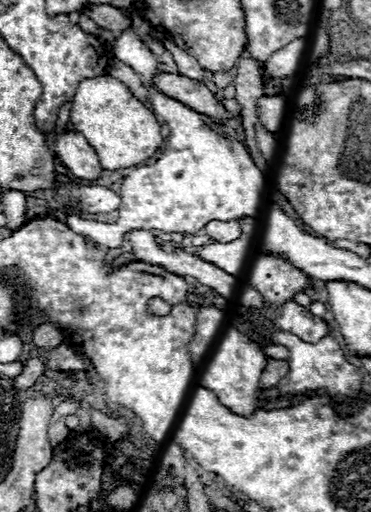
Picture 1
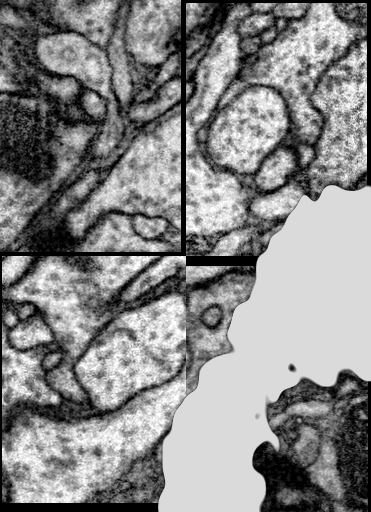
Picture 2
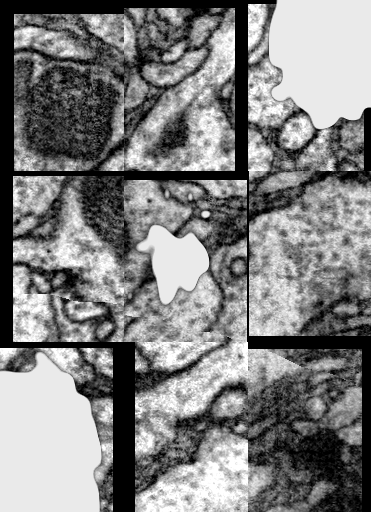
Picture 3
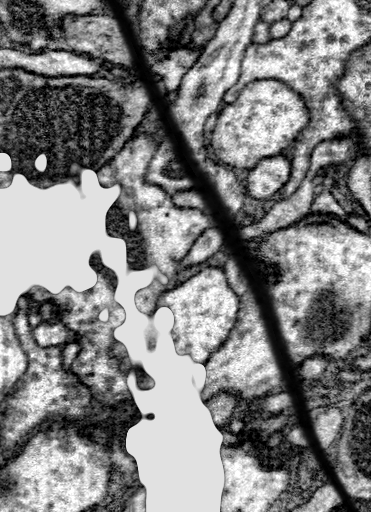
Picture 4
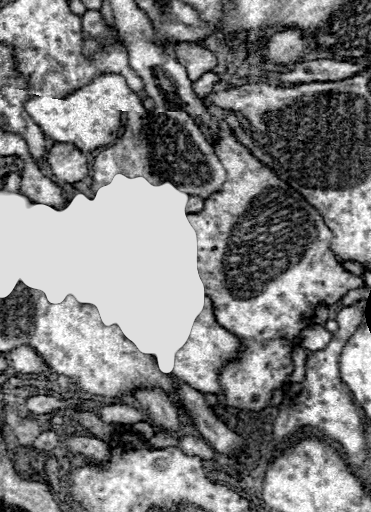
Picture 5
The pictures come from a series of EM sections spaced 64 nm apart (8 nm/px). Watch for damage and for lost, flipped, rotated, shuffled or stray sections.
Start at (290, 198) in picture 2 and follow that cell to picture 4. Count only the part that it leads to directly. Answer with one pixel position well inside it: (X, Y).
(351, 12)

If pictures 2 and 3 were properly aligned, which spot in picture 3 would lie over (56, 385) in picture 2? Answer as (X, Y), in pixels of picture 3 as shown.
(88, 357)

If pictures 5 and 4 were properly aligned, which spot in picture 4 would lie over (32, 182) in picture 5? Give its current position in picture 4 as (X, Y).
(304, 196)

